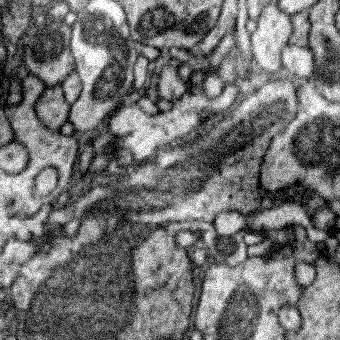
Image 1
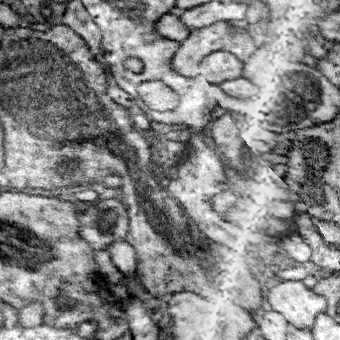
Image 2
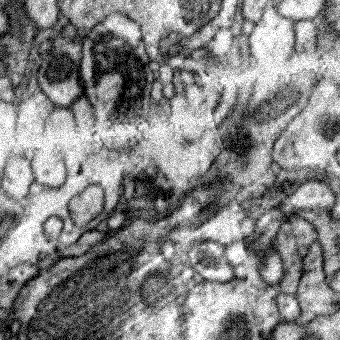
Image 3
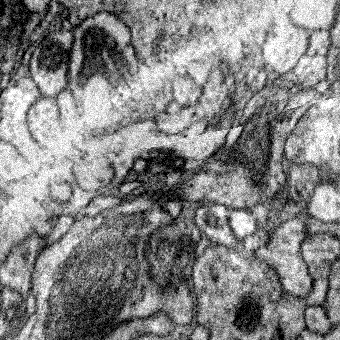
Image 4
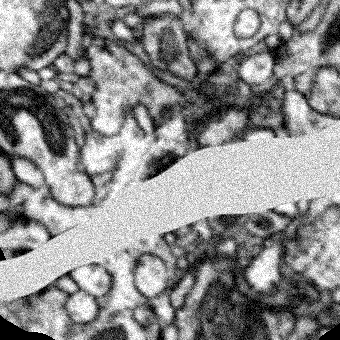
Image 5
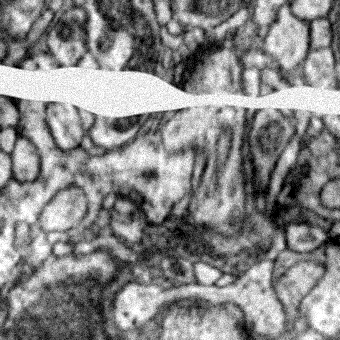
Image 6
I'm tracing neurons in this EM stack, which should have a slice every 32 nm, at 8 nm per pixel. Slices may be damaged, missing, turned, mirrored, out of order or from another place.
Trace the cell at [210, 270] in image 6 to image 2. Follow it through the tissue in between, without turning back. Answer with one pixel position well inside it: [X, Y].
[124, 258]

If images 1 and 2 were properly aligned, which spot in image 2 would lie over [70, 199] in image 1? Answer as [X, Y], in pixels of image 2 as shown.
[141, 124]

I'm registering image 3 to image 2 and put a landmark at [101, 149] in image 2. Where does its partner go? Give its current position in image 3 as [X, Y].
[139, 262]

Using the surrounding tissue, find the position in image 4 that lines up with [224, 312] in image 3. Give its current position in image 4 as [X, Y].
[237, 284]

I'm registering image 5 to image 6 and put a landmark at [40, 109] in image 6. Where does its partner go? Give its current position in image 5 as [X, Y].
[48, 204]

